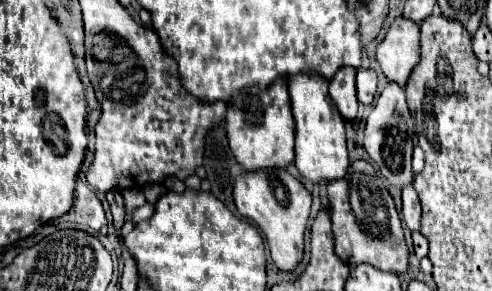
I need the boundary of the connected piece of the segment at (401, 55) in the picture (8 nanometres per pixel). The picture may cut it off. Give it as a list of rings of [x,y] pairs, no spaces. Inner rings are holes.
[[[396,19],[378,45],[376,57],[388,81],[406,87],[412,69],[420,61],[420,27],[408,19]]]

